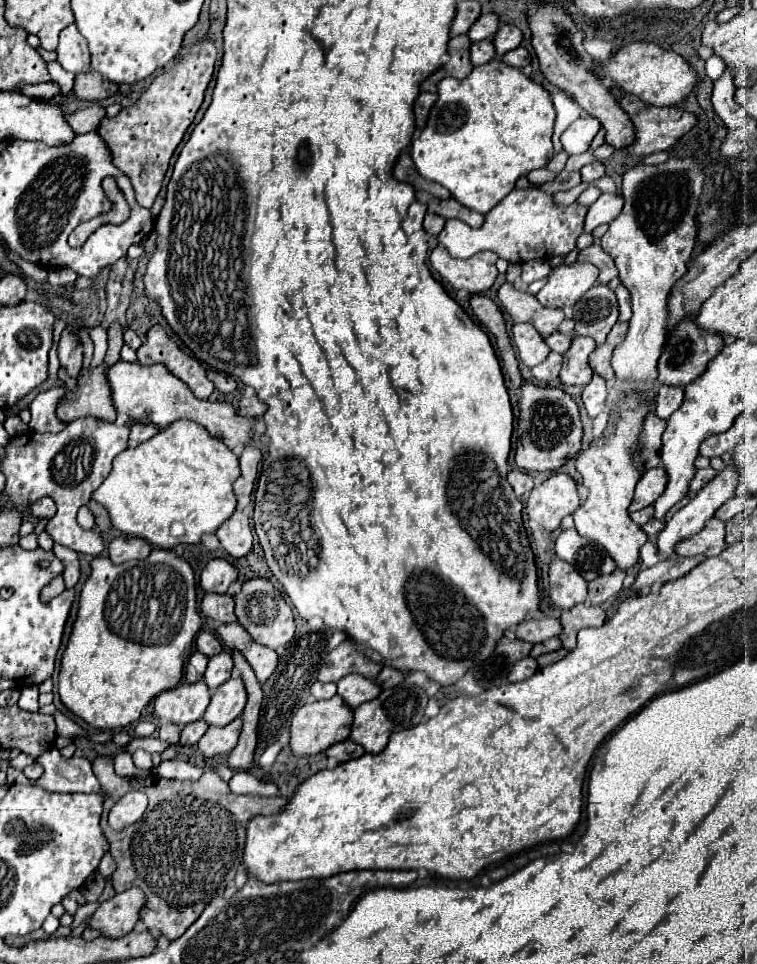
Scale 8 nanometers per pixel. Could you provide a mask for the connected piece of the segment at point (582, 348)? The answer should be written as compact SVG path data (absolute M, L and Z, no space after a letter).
M575 337L569 351L563 355L561 381L563 385L587 385L593 377L589 367L589 355L595 351L595 341L591 337Z

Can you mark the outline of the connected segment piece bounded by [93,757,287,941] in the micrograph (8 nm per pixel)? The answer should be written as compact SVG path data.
M97 757L93 773L105 793L101 827L117 863L111 875L113 889L115 893L131 887L143 889L145 909L141 911L141 923L169 941L181 937L199 919L203 907L213 897L223 895L223 889L233 881L241 865L247 821L255 815L277 813L287 803L281 797L233 795L227 783L213 771L205 771L195 783L153 777L153 783L143 783L139 789L149 797L149 807L141 821L123 831L113 831L107 825L107 813L115 799L131 791L131 779L115 773L111 757Z

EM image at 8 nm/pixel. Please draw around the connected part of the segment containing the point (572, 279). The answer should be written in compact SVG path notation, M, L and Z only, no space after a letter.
M591 263L559 265L549 273L547 285L535 295L545 307L569 309L573 307L591 285L595 285L599 271Z

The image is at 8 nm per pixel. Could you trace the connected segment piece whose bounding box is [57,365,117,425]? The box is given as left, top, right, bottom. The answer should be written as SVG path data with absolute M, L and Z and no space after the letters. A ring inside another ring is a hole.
M103 365L93 371L83 371L77 387L69 391L57 407L57 417L67 425L73 423L73 419L87 415L109 423L113 423L117 415L111 403L111 391L107 387Z

